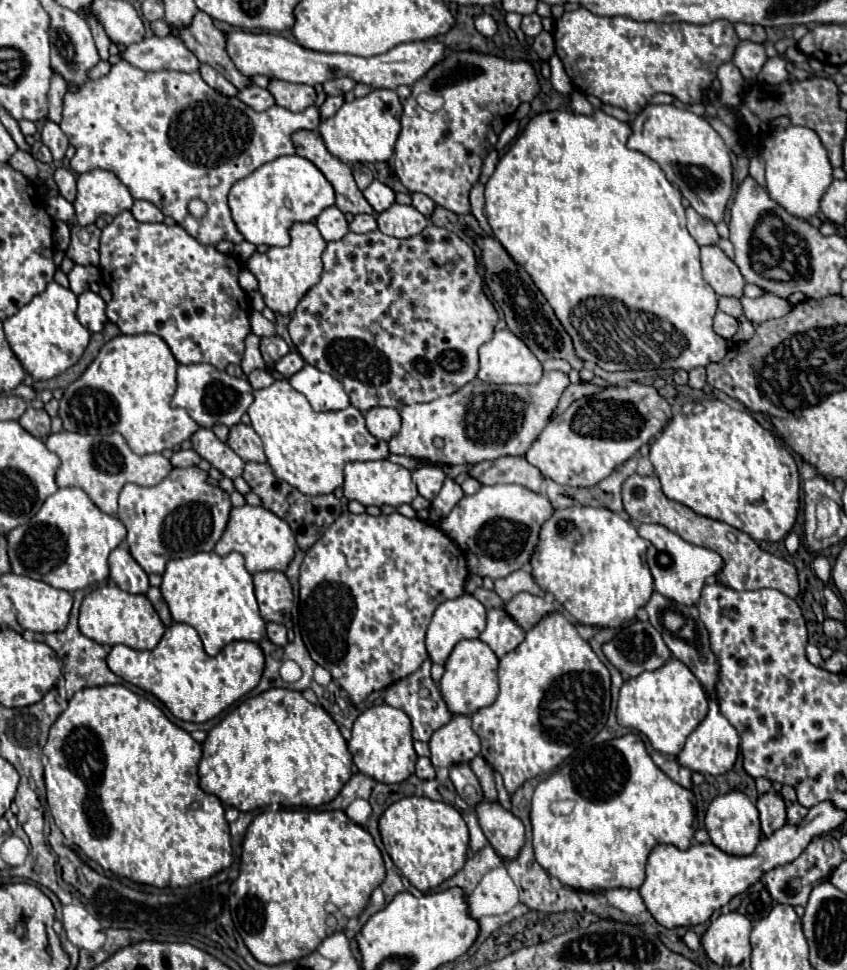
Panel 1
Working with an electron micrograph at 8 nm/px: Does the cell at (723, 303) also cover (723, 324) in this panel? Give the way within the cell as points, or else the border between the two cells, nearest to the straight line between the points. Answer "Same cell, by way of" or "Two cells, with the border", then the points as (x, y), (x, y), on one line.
Two cells, with the border (718, 309), (740, 320)

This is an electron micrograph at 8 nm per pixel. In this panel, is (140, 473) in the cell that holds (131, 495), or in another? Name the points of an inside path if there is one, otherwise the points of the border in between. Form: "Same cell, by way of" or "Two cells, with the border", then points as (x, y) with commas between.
Two cells, with the border (117, 515), (119, 508), (118, 498), (122, 488), (127, 483), (136, 483), (137, 485), (147, 487), (155, 486), (162, 482), (173, 468)

